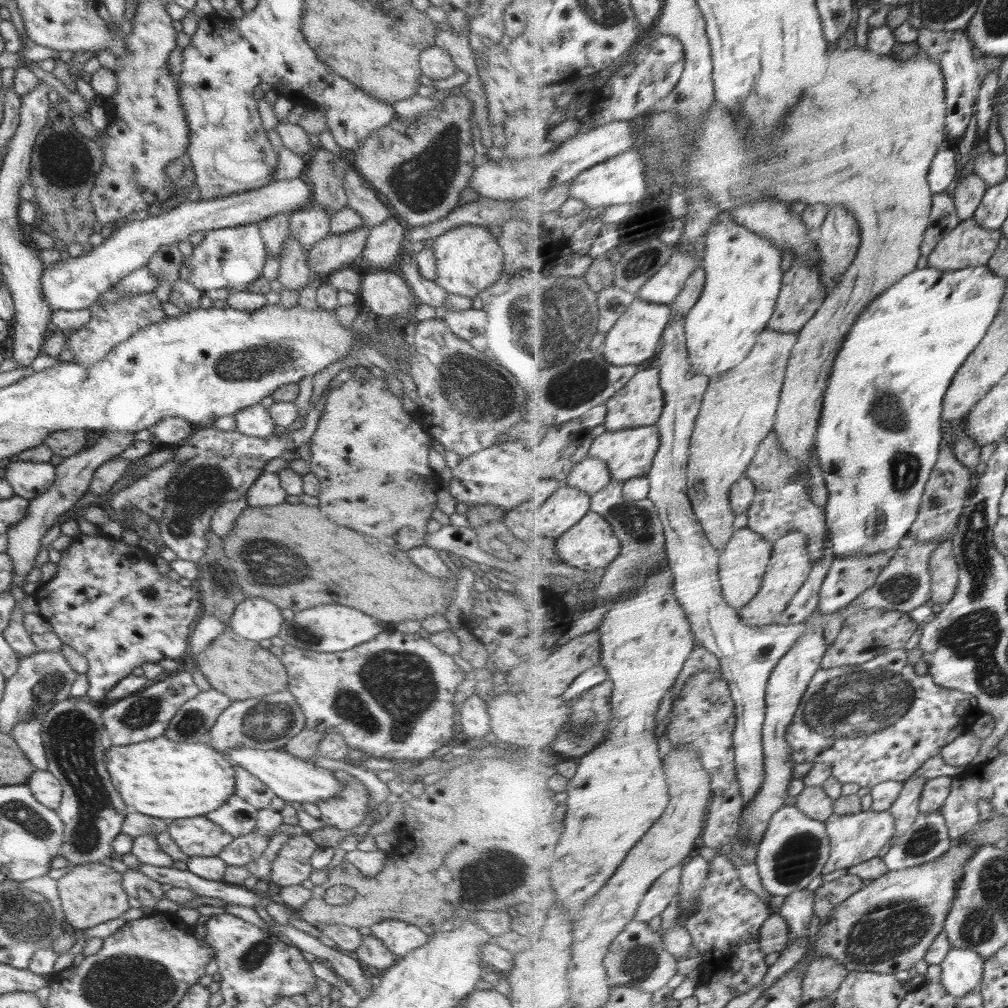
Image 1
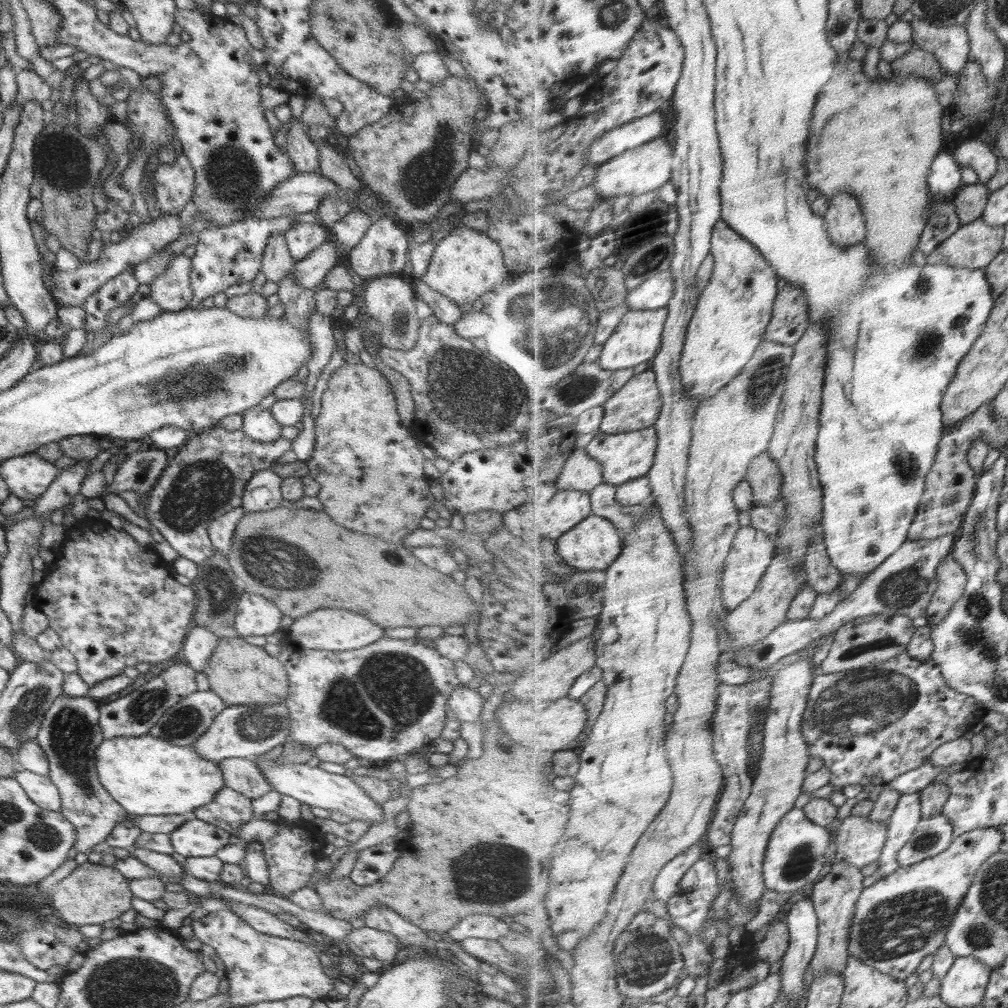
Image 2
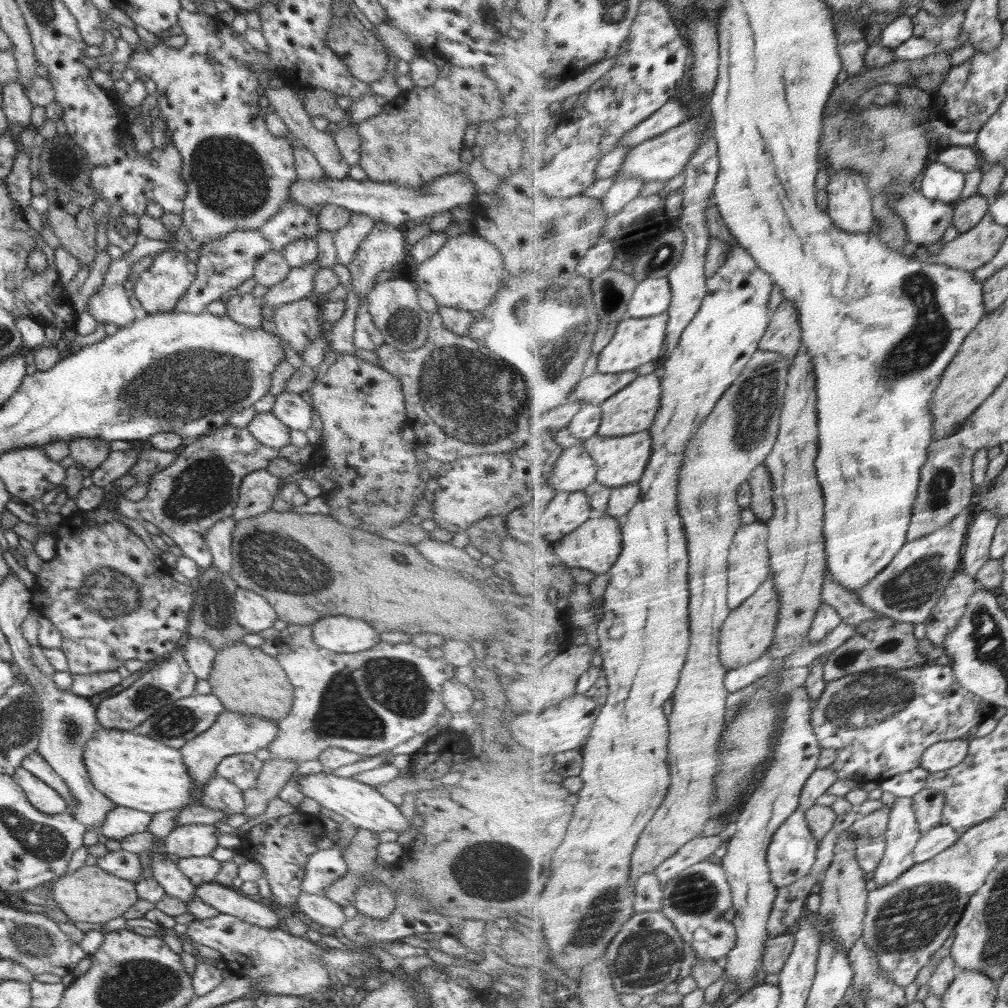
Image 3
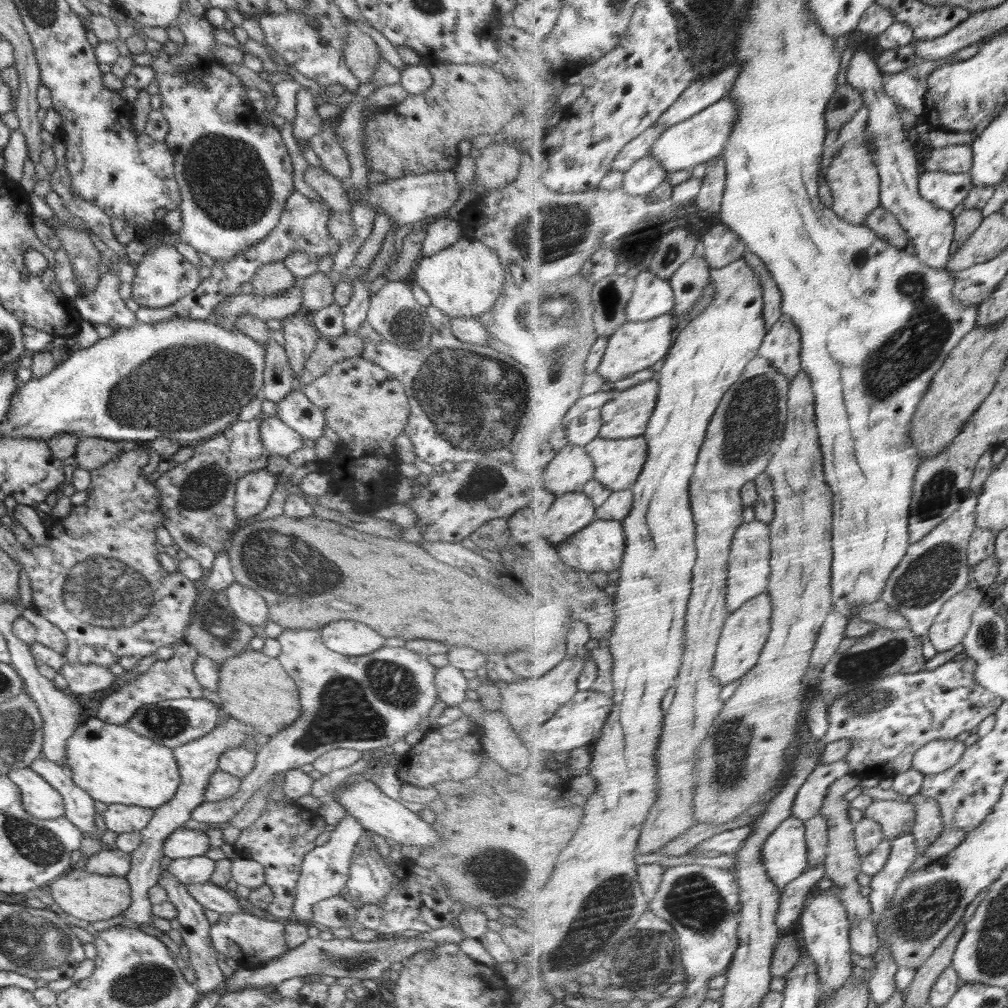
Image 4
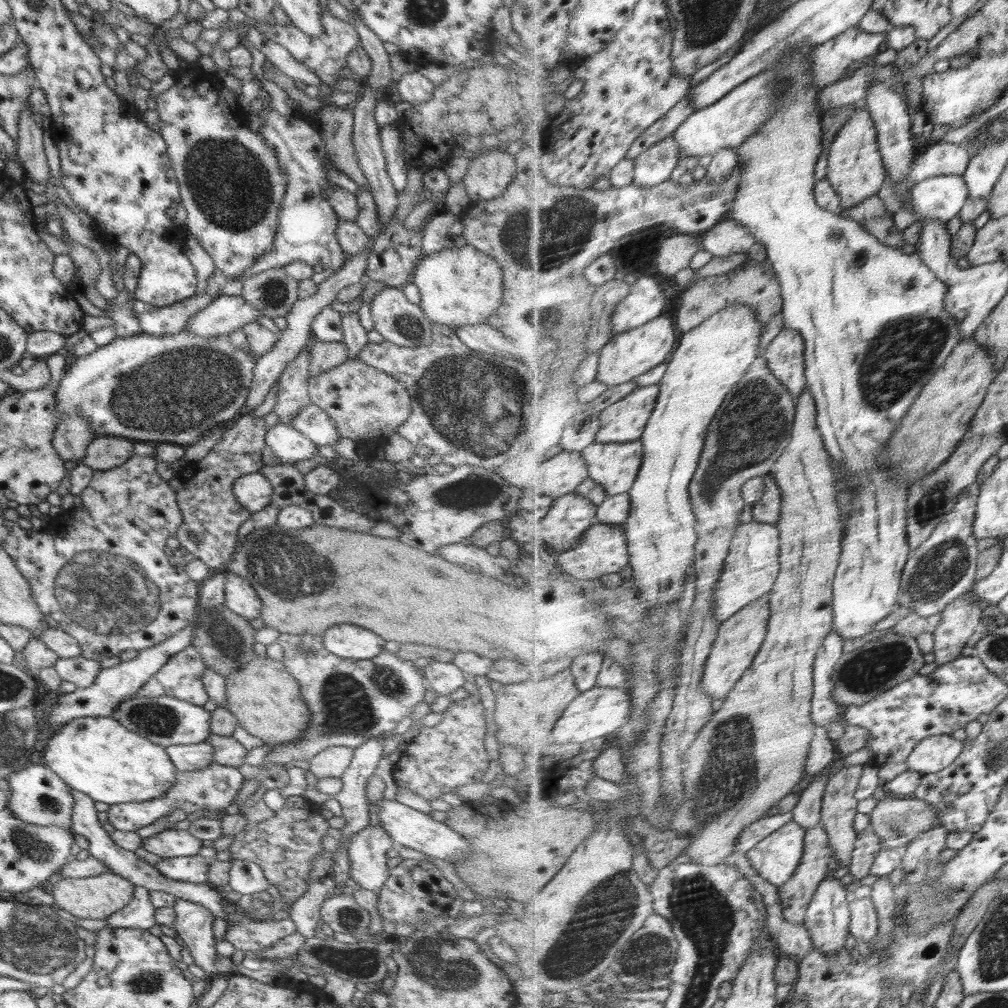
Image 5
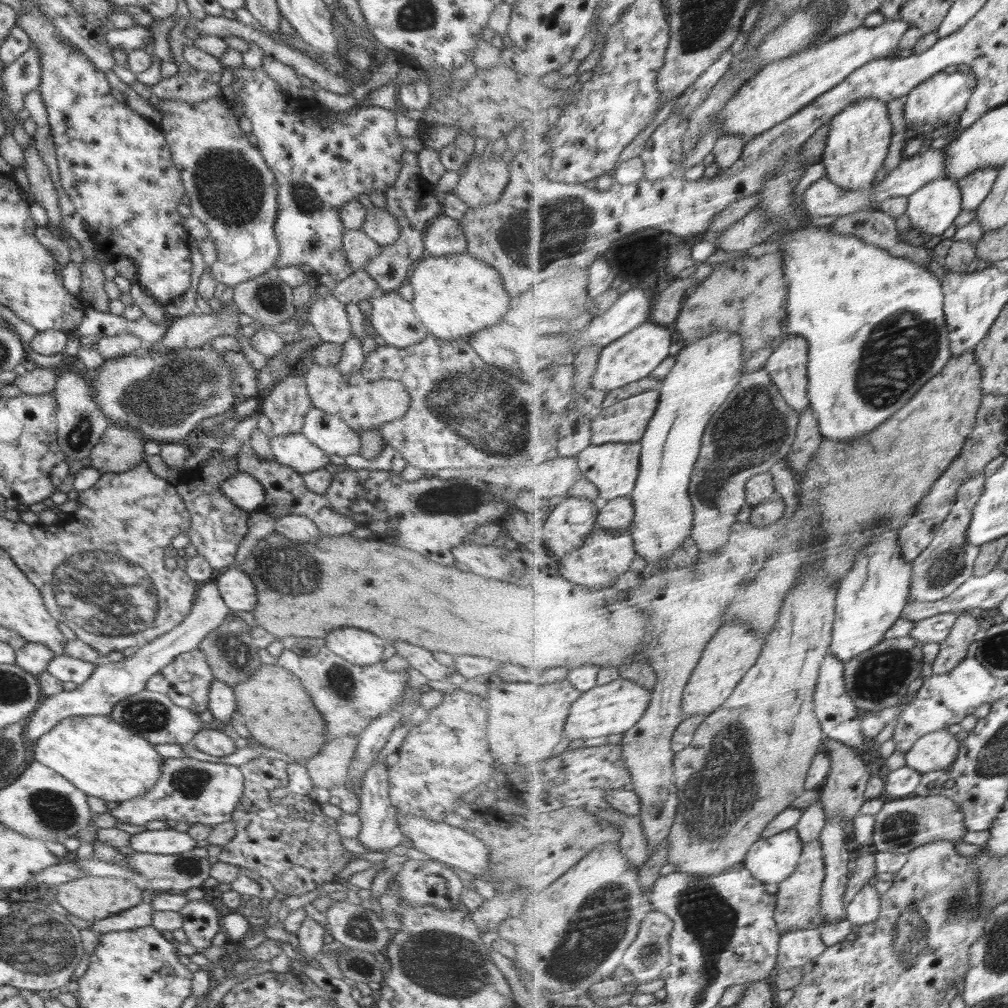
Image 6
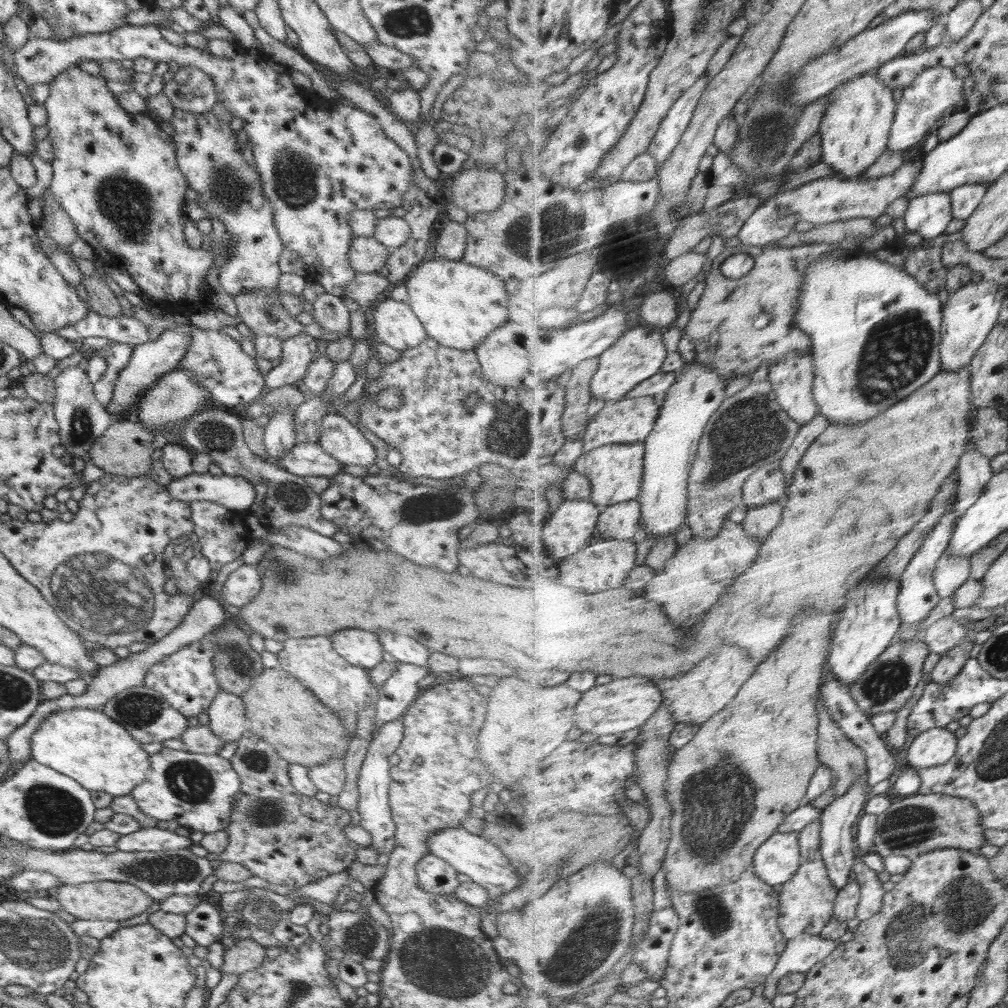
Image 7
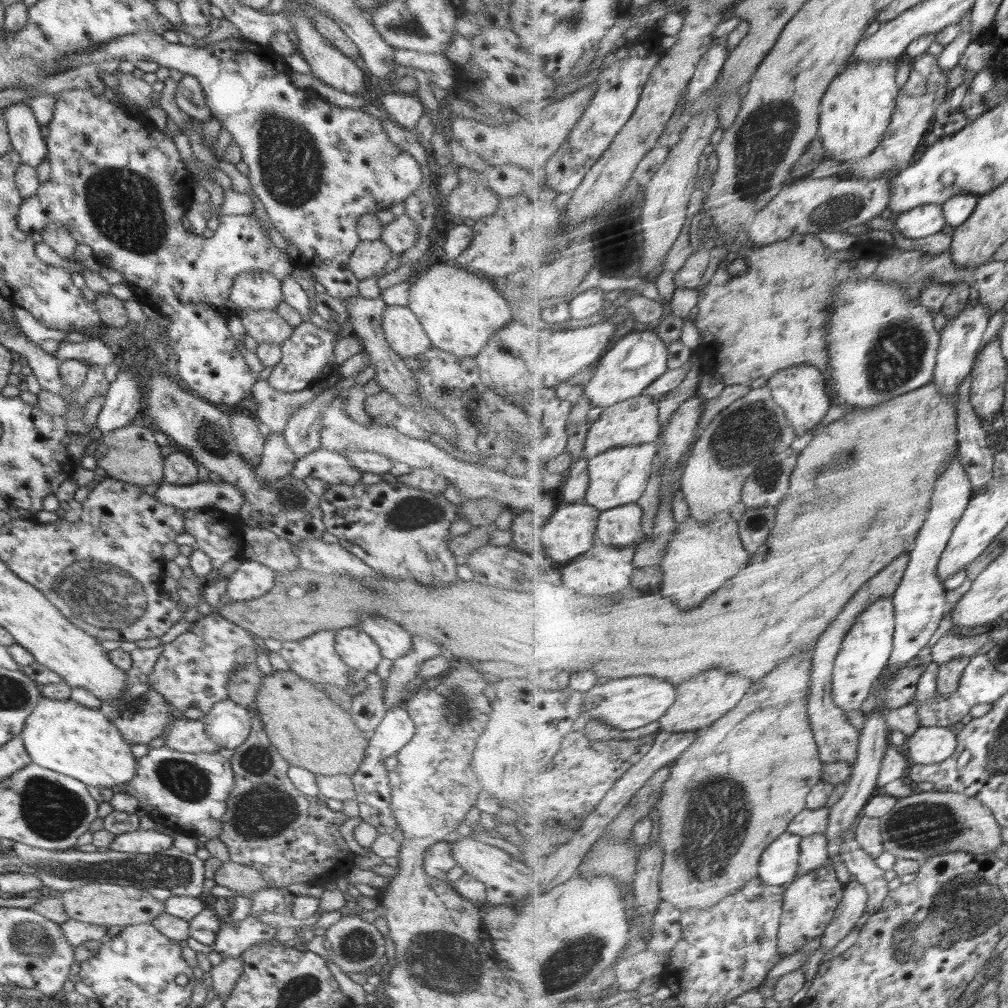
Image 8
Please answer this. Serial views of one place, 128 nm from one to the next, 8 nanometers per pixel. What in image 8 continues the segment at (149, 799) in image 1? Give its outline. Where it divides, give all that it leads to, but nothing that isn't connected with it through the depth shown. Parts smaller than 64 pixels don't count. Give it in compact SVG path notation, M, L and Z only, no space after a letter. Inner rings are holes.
M41 696L26 717L19 736L32 763L75 778L86 786L114 788L114 785L128 784L136 775L131 744L122 738L118 728L100 710L82 706L72 699Z

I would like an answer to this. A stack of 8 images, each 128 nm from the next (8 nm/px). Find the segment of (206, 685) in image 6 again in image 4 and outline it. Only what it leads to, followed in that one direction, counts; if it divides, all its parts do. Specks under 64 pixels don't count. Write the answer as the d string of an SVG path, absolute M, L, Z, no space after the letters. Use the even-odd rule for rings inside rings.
M180 642L174 649L174 656L171 659L158 658L155 666L152 666L146 674L140 676L135 682L126 684L118 692L106 695L101 702L97 703L97 717L115 725L124 725L134 715L134 712L138 711L144 704L155 703L160 699L202 698L203 686L197 682L193 672L196 656L199 655L198 651L186 642Z

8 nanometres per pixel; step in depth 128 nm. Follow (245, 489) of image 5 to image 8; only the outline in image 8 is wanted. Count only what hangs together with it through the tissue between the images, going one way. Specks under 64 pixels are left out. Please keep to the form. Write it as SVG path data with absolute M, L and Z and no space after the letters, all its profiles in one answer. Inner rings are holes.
M165 480L153 495L164 506L173 506L178 510L196 510L196 508L216 507L228 514L236 515L244 503L244 496L228 482L220 480L214 484L208 482L192 482L182 486L170 484Z

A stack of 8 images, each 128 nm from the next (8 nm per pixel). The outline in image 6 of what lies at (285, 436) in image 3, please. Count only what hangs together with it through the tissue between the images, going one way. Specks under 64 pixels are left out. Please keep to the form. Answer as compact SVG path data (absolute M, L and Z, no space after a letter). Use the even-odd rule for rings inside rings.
M301 432L272 436L269 443L275 460L284 466L290 466L300 475L331 464L330 455L312 444Z

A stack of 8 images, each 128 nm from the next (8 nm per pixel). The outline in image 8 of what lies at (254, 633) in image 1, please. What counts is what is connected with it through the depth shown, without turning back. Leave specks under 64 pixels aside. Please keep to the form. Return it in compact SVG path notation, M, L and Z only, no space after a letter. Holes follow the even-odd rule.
M242 559L238 569L227 579L227 592L233 601L261 598L275 587L276 575L260 562Z

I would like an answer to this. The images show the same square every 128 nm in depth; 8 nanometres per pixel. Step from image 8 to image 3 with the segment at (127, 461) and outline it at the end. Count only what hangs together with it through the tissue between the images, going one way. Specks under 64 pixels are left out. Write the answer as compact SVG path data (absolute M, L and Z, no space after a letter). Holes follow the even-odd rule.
M75 438L68 443L69 461L80 468L96 470L111 453L110 441L96 438Z

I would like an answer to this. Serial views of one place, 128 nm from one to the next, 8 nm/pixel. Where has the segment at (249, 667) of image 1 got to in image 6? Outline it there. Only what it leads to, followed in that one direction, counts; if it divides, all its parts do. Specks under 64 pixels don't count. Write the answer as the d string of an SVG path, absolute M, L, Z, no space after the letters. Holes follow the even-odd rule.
M262 664L258 670L252 674L245 682L232 687L237 710L245 719L243 733L250 734L256 742L267 748L273 748L294 758L294 760L307 760L314 754L320 752L320 748L328 740L326 740L326 722L324 717L320 715L320 711L316 709L308 691L302 686L300 680L292 675L288 670L277 665Z

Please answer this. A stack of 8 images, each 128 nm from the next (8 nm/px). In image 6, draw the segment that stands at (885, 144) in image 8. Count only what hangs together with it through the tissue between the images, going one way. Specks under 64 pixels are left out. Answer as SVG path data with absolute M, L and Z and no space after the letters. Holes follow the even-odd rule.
M958 71L954 74L943 72L920 84L905 98L905 122L910 127L910 132L922 134L925 133L924 128L927 129L927 127L928 130L935 127L946 127L947 122L952 120L954 114L961 117L968 110L978 85L979 83L972 71L969 74Z

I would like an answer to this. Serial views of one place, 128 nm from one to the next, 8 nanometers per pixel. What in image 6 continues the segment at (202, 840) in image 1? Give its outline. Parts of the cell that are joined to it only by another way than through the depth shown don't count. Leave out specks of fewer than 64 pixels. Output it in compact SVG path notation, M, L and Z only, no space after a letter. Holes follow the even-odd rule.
M143 828L140 833L131 835L130 848L136 852L152 854L182 854L196 847L188 833L173 828L164 830L148 830Z

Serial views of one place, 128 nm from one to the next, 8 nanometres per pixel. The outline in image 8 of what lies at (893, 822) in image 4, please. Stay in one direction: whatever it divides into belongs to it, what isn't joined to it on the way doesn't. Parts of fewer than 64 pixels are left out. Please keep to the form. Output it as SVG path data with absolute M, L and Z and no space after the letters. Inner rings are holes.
M934 790L900 798L894 810L882 818L882 835L886 850L898 859L920 860L923 865L930 858L948 852L966 851L976 854L994 852L1004 846L1004 835L1002 835L1004 829L996 819L992 808L978 798L954 791Z

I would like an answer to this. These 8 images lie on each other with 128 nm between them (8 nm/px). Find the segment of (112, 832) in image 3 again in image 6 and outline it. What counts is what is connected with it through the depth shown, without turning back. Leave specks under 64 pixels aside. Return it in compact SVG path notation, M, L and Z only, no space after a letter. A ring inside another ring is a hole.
M192 757L165 758L156 785L144 795L121 802L120 807L107 812L122 823L143 828L150 820L177 820L188 826L204 824L213 827L232 820L243 792L244 778L239 767Z

